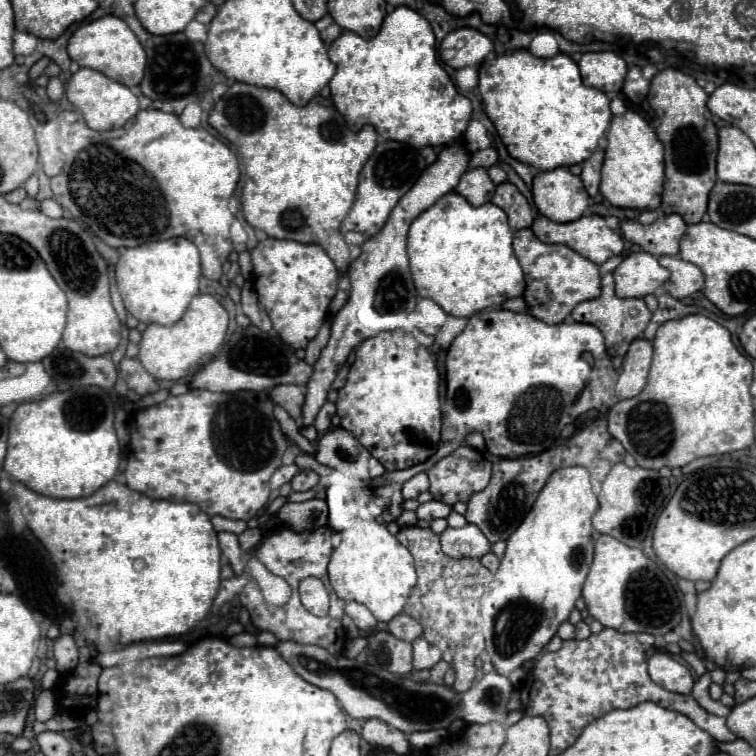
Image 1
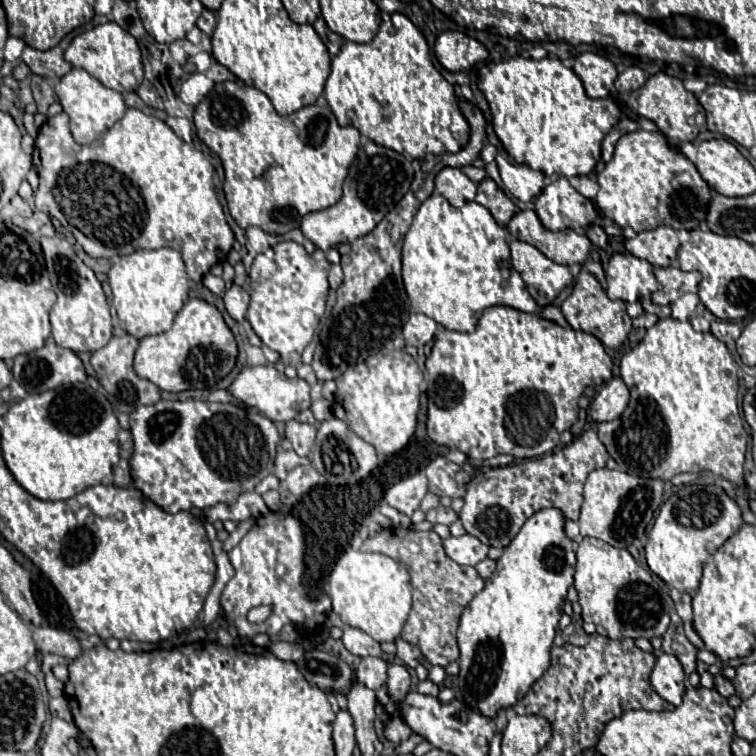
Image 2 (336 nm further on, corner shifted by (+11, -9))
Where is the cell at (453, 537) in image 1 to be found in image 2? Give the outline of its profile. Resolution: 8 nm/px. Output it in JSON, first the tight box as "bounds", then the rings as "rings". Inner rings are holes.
{"bounds":[443,535,489,565],"rings":[[[450,535],[443,541],[443,549],[447,557],[451,557],[459,565],[477,565],[487,557],[489,547],[485,547],[477,537],[465,535]]]}

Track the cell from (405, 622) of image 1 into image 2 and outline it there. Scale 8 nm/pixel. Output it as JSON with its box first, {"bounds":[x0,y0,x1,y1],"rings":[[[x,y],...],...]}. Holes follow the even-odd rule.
{"bounds":[395,639,423,667],"rings":[[[395,639],[395,645],[397,645],[397,653],[395,653],[395,655],[397,655],[407,667],[417,667],[417,665],[421,663],[423,655],[421,655],[421,651],[419,651],[415,645],[411,645],[411,643],[403,641],[403,639]]]}

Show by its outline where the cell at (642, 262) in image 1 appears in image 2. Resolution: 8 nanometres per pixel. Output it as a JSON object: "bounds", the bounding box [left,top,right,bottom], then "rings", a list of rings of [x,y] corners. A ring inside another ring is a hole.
{"bounds":[607,253,659,303],"rings":[[[615,253],[607,267],[607,297],[625,303],[649,297],[659,289],[653,267],[631,253]]]}

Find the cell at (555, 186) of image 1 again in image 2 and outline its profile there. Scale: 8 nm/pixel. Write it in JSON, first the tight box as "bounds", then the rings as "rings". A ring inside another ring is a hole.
{"bounds":[535,177,597,231],"rings":[[[559,177],[541,191],[535,199],[535,213],[549,231],[587,227],[597,219],[593,203],[577,193],[565,177]]]}

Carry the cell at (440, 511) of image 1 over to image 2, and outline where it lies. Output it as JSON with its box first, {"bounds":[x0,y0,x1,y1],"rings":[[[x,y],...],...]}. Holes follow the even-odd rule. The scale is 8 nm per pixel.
{"bounds":[425,507,457,525],"rings":[[[435,507],[435,509],[431,509],[431,511],[427,511],[427,515],[425,515],[425,519],[427,521],[431,521],[431,523],[443,523],[443,525],[451,525],[455,519],[457,519],[457,515],[453,513],[453,509],[445,509],[445,507]]]}

